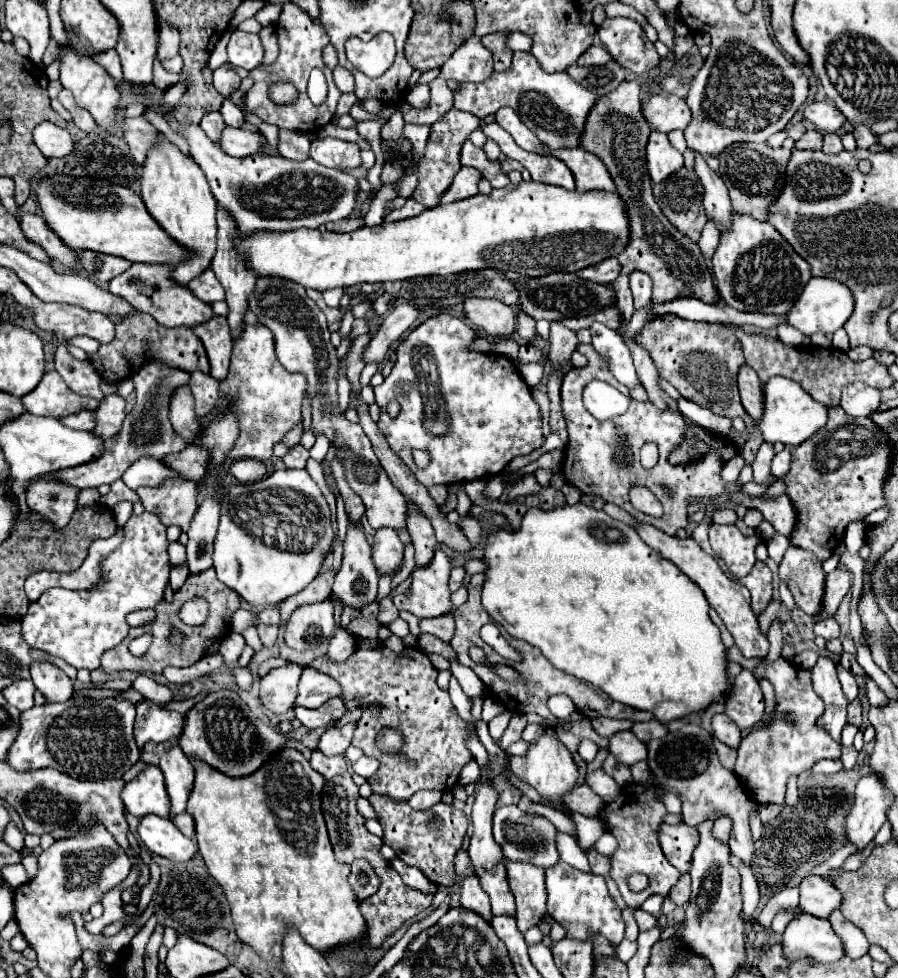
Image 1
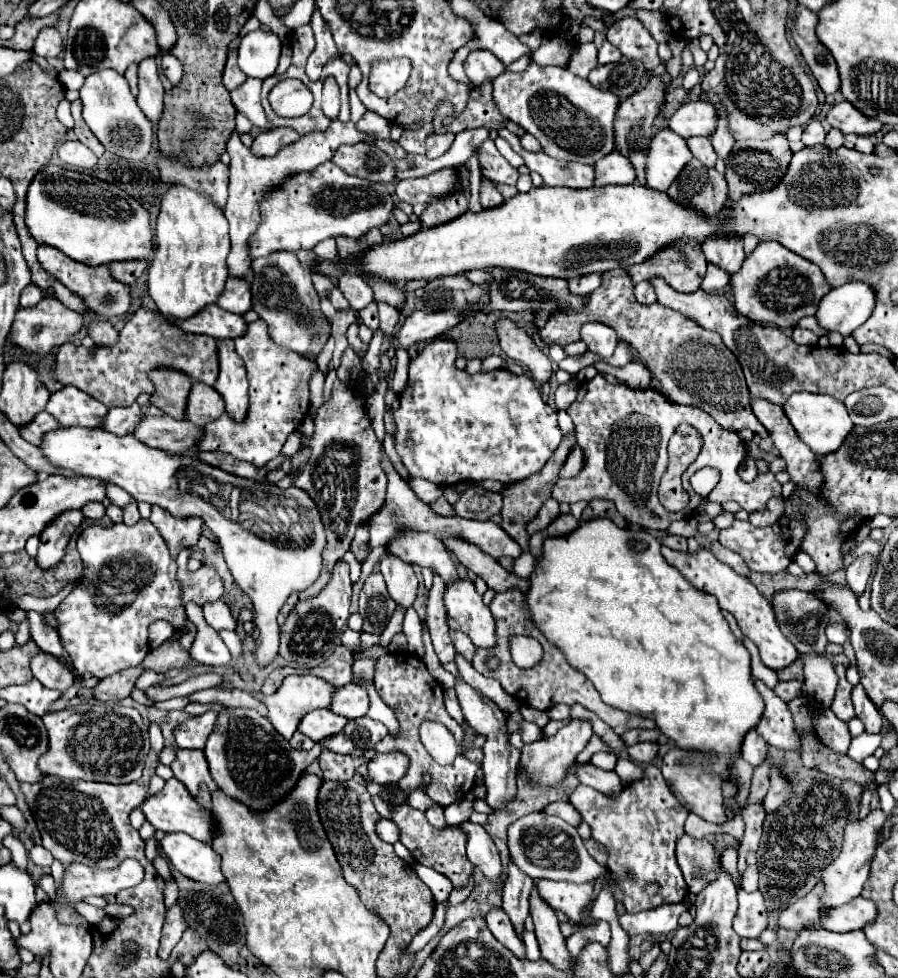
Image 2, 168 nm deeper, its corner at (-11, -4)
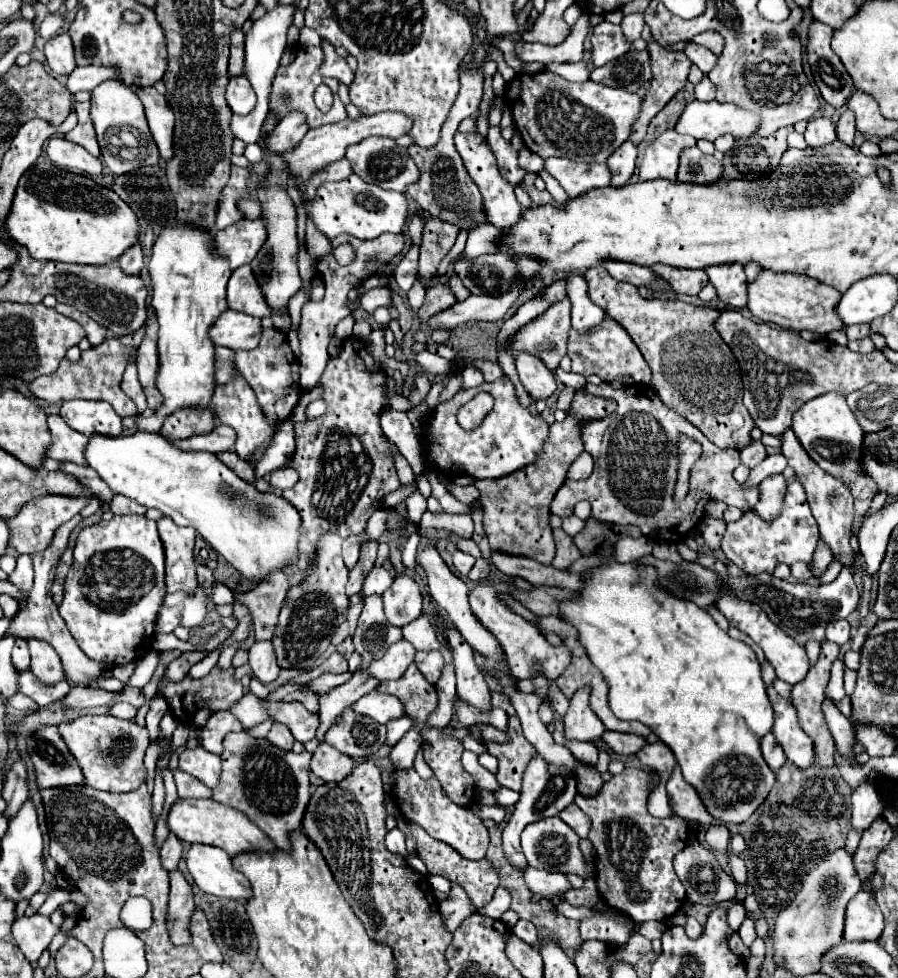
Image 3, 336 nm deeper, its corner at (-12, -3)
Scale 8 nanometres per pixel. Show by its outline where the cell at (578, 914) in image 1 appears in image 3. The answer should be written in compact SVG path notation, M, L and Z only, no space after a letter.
M528 867L524 871L524 881L534 895L542 895L542 897L548 897L548 899L564 895L564 891L570 889L566 875L548 873L548 871L542 871L542 869L536 869L536 867Z

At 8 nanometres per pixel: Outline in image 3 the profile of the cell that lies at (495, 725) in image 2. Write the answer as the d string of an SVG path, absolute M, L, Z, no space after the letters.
M440 613L434 615L434 625L442 633L446 643L452 647L458 699L466 701L468 705L472 705L480 711L490 711L490 691L488 691L482 671L474 663L472 647L468 647L468 643L464 643L464 639L460 639L460 633Z

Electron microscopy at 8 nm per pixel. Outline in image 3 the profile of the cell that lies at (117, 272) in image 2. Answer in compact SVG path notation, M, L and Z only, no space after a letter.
M134 243L130 249L126 249L124 255L120 255L118 261L120 261L120 267L122 267L124 273L128 273L128 275L140 275L142 265L144 265L140 243Z

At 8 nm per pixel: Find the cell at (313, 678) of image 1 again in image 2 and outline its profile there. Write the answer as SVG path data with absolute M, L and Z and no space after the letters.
M345 684L335 688L331 698L331 712L353 720L353 718L365 716L367 708L369 708L369 696L361 686Z

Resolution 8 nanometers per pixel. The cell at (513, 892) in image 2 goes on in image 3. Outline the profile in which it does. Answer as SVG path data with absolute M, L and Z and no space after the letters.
M534 755L524 771L524 781L522 781L522 789L520 789L520 799L514 805L512 817L504 827L502 833L502 843L504 843L504 855L506 859L520 871L524 871L528 867L522 847L520 847L520 833L528 823L534 823L538 819L544 817L554 817L558 815L562 809L566 809L570 803L574 803L576 797L576 771L568 769L568 767L558 767L558 765L550 765L546 763L540 755Z

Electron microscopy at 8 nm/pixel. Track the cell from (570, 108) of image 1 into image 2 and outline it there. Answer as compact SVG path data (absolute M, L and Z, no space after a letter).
M531 62L527 70L523 72L503 72L493 80L493 102L503 118L523 126L529 134L533 134L545 154L557 158L557 160L569 160L569 162L581 162L581 164L595 164L605 154L609 154L615 148L613 142L613 118L615 108L619 104L619 98L613 92L593 88L589 80L583 80L571 72L565 72L565 68L559 66L539 66Z

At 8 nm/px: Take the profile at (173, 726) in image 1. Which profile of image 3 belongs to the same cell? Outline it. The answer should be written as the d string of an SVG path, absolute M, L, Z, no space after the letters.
M218 711L216 715L212 715L208 719L208 723L198 729L200 737L202 737L202 747L212 751L214 755L220 755L222 753L222 741L226 737L226 733L230 731L242 731L242 723L228 711Z

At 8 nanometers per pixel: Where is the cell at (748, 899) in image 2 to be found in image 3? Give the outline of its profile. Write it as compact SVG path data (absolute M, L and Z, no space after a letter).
M746 917L746 921L742 923L742 927L740 927L740 931L738 931L738 935L740 935L740 939L750 947L752 945L752 941L756 939L756 931L754 931L754 921L752 919L748 919Z

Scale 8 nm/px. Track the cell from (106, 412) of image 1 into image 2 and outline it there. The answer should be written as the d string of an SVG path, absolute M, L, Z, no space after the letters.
M167 414L163 416L141 416L135 426L133 436L143 440L151 448L161 448L165 452L187 452L195 450L195 440L203 432L201 426L191 424L189 420L175 420Z

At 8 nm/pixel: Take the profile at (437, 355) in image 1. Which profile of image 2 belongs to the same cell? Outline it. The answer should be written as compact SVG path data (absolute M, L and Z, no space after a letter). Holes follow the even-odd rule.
M439 338L439 340L431 340L413 360L411 360L411 368L409 368L409 380L407 380L407 386L401 390L399 394L399 408L397 410L391 410L393 412L393 422L395 422L395 446L397 446L397 454L399 458L403 460L405 468L409 470L411 476L417 476L417 478L425 478L437 486L453 486L453 484L459 484L459 482L483 482L483 480L499 480L499 482L515 482L515 480L523 480L523 478L529 478L531 474L539 472L545 462L551 458L551 454L555 452L555 448L561 444L563 436L559 432L559 426L557 426L557 412L553 408L549 408L543 398L541 398L541 392L535 384L533 378L529 376L517 376L505 368L499 368L499 370L493 370L493 372L479 372L479 374L469 374L465 370L459 370L455 368L455 360L457 360L457 342L451 340L451 338ZM413 440L415 448L409 450L405 446L405 442Z

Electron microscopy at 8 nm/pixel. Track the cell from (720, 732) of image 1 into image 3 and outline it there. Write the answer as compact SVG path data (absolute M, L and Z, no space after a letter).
M768 733L762 739L762 755L764 755L768 767L772 767L772 771L778 771L786 763L784 749L778 745L778 741L776 741L776 737L772 733Z

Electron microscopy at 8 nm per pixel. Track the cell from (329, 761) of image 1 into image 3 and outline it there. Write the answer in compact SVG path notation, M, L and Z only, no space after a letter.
M322 743L314 755L312 755L312 763L310 763L310 771L320 777L324 783L332 783L332 781L340 781L344 779L354 767L354 761L348 759L348 755L332 749L330 745Z

